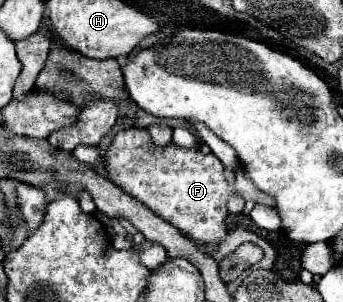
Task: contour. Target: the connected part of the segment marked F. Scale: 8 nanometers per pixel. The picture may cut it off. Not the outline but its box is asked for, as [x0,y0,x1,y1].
[104,127,274,245]

